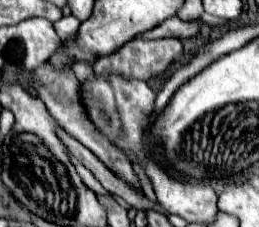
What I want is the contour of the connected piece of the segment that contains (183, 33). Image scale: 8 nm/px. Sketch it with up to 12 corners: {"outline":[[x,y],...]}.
{"outline":[[167,18],[143,38],[191,38],[201,30],[199,20]]}

